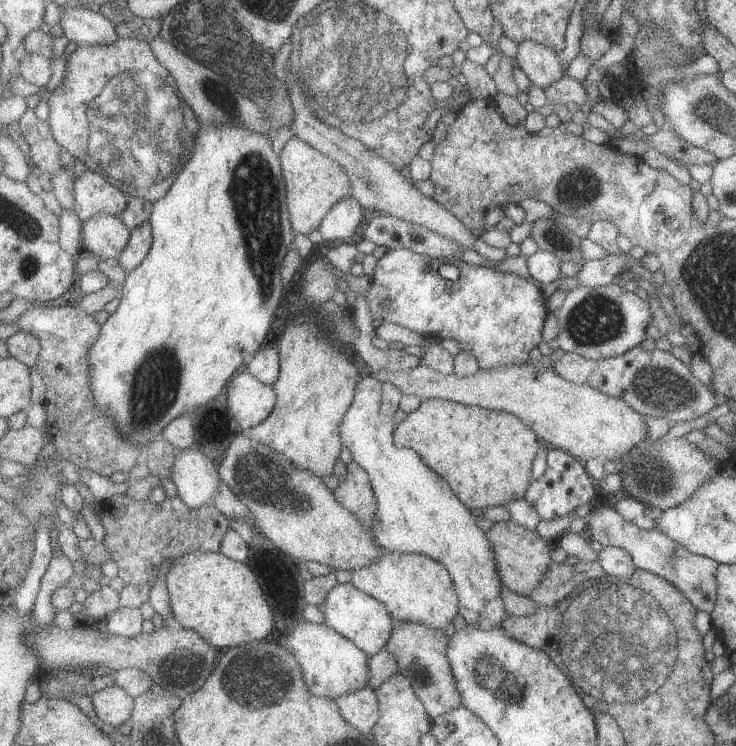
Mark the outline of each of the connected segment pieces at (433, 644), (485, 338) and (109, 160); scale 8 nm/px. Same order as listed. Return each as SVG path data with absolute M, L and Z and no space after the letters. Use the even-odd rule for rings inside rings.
M396 622L396 629L392 634L392 639L388 642L386 650L398 658L402 672L407 672L408 676L413 680L418 697L427 706L428 713L435 720L438 716L443 716L448 712L459 708L463 704L462 694L458 690L456 680L452 676L451 660L448 657L448 648L450 647L450 639L446 636L445 630L431 628L428 624L420 624L420 622Z
M404 248L391 249L386 253L379 261L366 299L376 321L400 324L423 336L433 335L454 340L460 345L460 351L468 352L476 358L481 370L531 362L530 352L543 342L542 328L549 314L544 292L532 280L518 274L508 274L486 266L471 266L460 259L455 262L460 270L460 278L458 281L448 281L440 274L440 268L444 264L444 259L433 259ZM428 265L431 268L429 272L426 271Z
M121 37L112 45L82 45L70 56L66 80L64 80L64 83L58 90L50 94L51 96L48 103L51 107L51 115L48 120L51 122L56 140L62 144L62 147L66 151L70 152L76 159L79 159L88 166L89 169L95 172L112 174L114 178L120 176L122 180L126 180L126 182L130 182L130 184L150 188L150 186L160 184L160 182L164 182L166 178L170 178L176 170L182 169L182 164L185 164L184 152L186 152L186 146L184 146L184 138L182 138L182 136L184 136L184 130L186 130L186 112L184 112L184 106L182 106L183 98L175 83L176 78L174 78L172 72L160 62L150 42Z

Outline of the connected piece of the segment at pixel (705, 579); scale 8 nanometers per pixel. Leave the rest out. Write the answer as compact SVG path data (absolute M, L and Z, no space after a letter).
M602 497L594 503L590 515L586 517L592 539L597 540L603 548L621 547L629 553L637 568L652 572L664 580L668 580L676 586L697 611L703 611L711 615L716 607L716 568L718 563L688 552L684 546L670 540L664 532L658 529L642 530L632 522L626 522L622 516L613 508L610 498Z

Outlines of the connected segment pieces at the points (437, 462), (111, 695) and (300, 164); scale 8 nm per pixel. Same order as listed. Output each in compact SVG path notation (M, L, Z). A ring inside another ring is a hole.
M436 398L423 400L422 406L397 426L395 440L400 446L414 448L451 485L456 496L468 509L504 506L512 500L524 498L532 482L532 462L543 447L532 428L528 428L510 412L472 407Z
M118 685L97 692L92 697L101 722L114 728L118 729L135 715L136 699Z
M294 134L281 152L281 158L286 172L295 233L308 235L316 230L321 231L324 220L327 220L332 208L335 208L336 204L342 202L344 198L354 195L351 177L346 172L346 168L338 164L332 156L323 154Z

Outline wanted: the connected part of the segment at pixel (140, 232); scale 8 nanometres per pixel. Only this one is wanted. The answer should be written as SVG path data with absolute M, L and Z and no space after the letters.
M151 222L132 229L131 244L128 244L124 255L119 259L128 274L132 274L147 260L154 244L155 233Z

